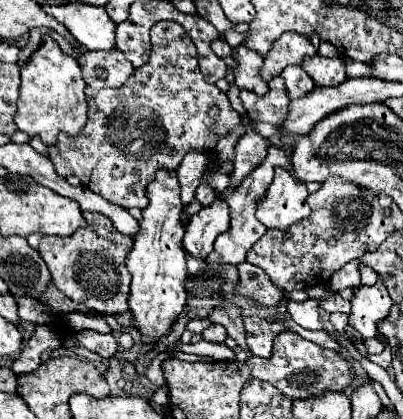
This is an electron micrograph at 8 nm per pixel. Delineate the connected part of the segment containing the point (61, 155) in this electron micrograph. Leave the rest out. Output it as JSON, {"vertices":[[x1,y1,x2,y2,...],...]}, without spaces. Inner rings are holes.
{"vertices":[[170,21,156,23,150,29,150,37,152,37,150,59,142,67,134,69,128,81,118,89,94,91,92,87,86,87,86,99,90,107,88,123,74,137,60,133,58,141,48,147,48,157,54,163,56,173,60,177,76,175,82,181,82,185,88,187,92,193,126,209,146,207,148,199,144,191,158,169,166,167,174,171,184,159,184,155,194,149,204,151,208,157,212,157,216,141,228,135,228,131,240,123,240,115,230,107,226,93,220,91,216,85,208,85,204,81,198,67,196,47,178,23]]}

